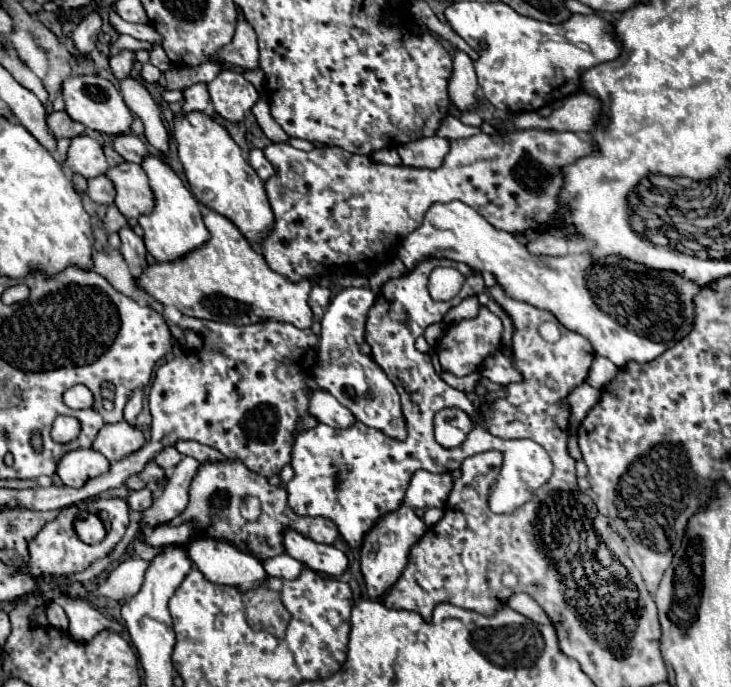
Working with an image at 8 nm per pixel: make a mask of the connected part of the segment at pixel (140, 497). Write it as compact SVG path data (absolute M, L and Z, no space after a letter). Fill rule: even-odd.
M145 486L141 490L131 490L127 502L129 502L131 510L145 510L153 504L153 492L149 486Z

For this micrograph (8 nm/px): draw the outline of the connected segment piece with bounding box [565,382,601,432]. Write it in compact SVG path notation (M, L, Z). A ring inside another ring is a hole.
M581 384L579 388L575 388L571 392L571 396L567 396L565 404L573 410L571 412L571 424L569 424L569 432L575 432L579 428L579 424L583 422L583 416L587 416L587 412L599 402L601 390L593 388L591 384Z

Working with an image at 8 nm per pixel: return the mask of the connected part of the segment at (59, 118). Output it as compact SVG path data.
M51 112L47 116L47 128L53 134L53 138L75 138L85 132L85 126L79 122L73 122L65 112Z

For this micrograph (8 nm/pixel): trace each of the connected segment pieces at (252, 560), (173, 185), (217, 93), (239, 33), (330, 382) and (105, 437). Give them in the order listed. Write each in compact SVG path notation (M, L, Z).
M211 536L195 538L189 544L189 556L191 556L193 564L207 576L207 580L211 580L215 584L235 584L241 592L255 588L257 584L263 582L263 576L267 576L261 562L255 556L251 556L249 552L241 552L227 540L215 540Z
M145 154L141 166L149 176L149 186L155 196L155 206L151 214L139 216L139 226L145 230L145 248L159 262L177 260L209 240L209 232L201 220L199 202L193 198L193 194L185 188L175 170L161 156Z
M223 70L213 82L207 84L215 112L233 124L245 120L261 92L243 76L231 70Z
M237 8L237 28L235 28L233 42L223 46L219 54L213 58L213 62L221 62L221 60L243 66L247 70L255 70L259 66L257 36L249 20L243 16L241 8Z
M345 288L331 300L321 320L323 328L319 335L317 361L313 366L313 380L331 396L335 396L345 408L349 408L355 420L371 428L379 428L391 438L403 440L407 432L401 414L399 394L391 380L385 376L385 372L369 356L363 356L359 352L359 346L365 340L367 314L375 300L377 294L369 288Z
M121 420L117 424L105 424L99 430L93 448L101 452L109 462L115 462L131 452L137 452L143 444L145 444L143 432L131 426L129 422Z

